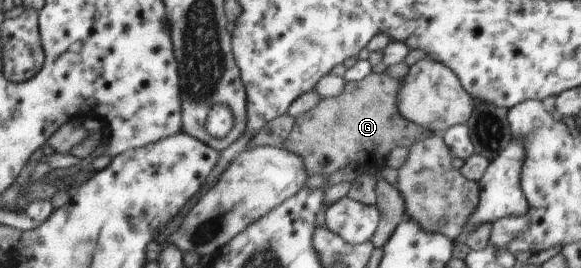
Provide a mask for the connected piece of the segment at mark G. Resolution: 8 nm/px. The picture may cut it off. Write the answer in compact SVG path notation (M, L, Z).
M372 72L362 81L347 81L343 87L343 93L339 97L322 98L312 111L307 111L303 116L296 118L293 137L286 139L284 148L295 155L301 155L301 159L305 159L305 169L309 176L331 176L351 163L355 164L357 171L365 173L384 168L395 147L411 148L434 134L433 131L405 120L400 115L399 109L397 109L397 99L400 97L401 85L403 85L402 79L395 79L386 72Z

